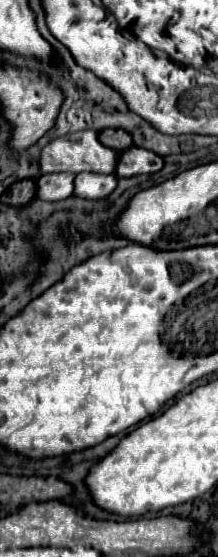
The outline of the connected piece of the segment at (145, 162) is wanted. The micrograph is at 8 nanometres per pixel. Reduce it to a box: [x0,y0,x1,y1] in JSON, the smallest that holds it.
[114,147,164,177]

